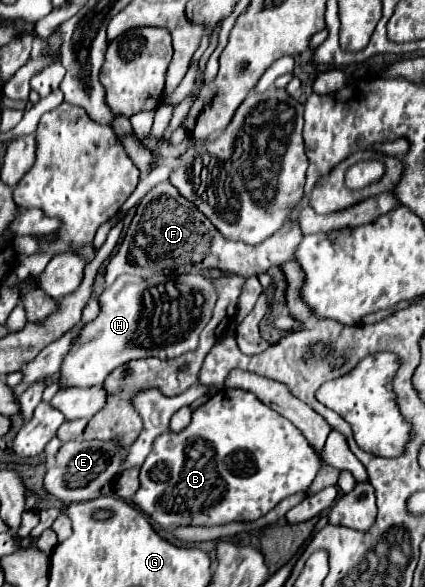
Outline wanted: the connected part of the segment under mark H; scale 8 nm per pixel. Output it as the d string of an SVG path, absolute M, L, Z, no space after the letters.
M197 272L189 274L161 274L153 278L139 278L139 276L119 276L113 286L105 288L99 296L99 316L93 322L87 322L83 330L79 330L79 338L71 342L71 350L61 362L59 370L59 388L67 386L101 386L107 374L121 366L123 362L135 360L135 358L161 358L169 360L175 356L181 356L183 352L189 352L197 346L199 332L211 318L211 310L215 306L217 294L213 288L211 278L201 276Z

